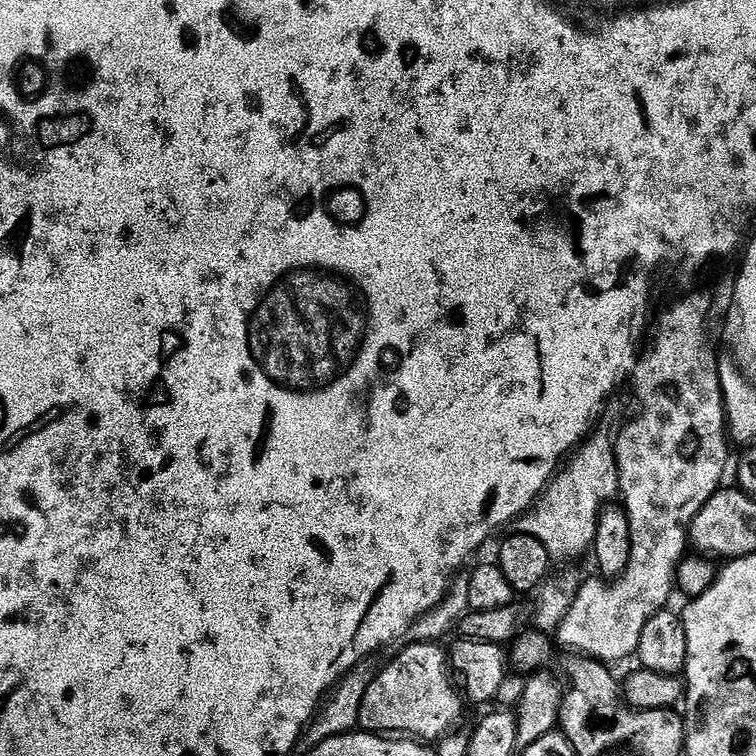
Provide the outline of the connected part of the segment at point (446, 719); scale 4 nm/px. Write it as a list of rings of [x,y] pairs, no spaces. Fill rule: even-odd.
[[[412,642],[408,646],[409,648],[402,649],[381,672],[379,669],[375,673],[365,697],[362,698],[358,726],[361,731],[373,734],[403,734],[420,742],[439,742],[463,718],[466,700],[454,679],[449,653],[445,649],[443,652],[439,643]]]

